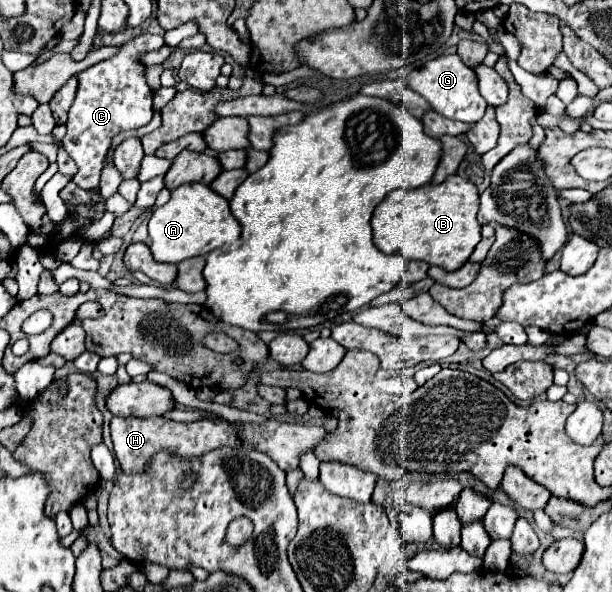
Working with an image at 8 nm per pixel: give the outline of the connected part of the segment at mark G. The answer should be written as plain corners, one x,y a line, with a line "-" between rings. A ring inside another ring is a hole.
441,55
433,61
427,61
423,67
413,69
407,77
405,83
419,93
421,97
427,99
431,109
447,119
457,119
463,123
477,123
485,115
485,99
481,97
477,89
477,77
471,67
467,67
459,55

